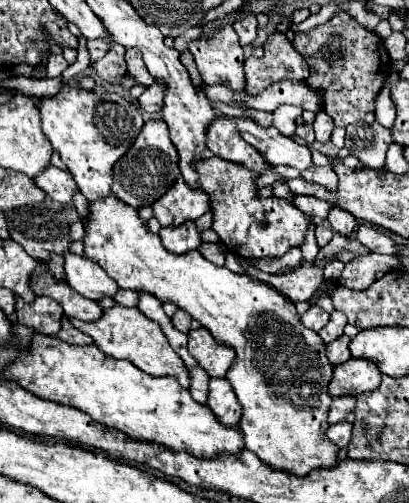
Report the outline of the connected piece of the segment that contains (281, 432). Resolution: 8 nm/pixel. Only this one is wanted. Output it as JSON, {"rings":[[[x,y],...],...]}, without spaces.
{"rings":[[[110,192],[100,202],[90,202],[88,216],[84,220],[82,242],[84,258],[96,262],[110,278],[118,282],[120,288],[146,292],[156,296],[160,302],[178,304],[178,308],[182,308],[204,328],[208,328],[218,342],[236,350],[236,360],[230,366],[226,378],[232,384],[234,394],[238,396],[244,410],[240,428],[244,434],[246,450],[254,452],[266,466],[284,470],[294,476],[306,476],[316,468],[336,466],[340,448],[330,440],[322,440],[328,430],[328,410],[332,404],[332,398],[328,394],[332,364],[326,358],[326,344],[316,332],[302,326],[298,312],[288,298],[282,298],[282,294],[260,280],[240,276],[230,272],[228,268],[206,262],[206,258],[198,250],[186,254],[168,252],[162,246],[160,238],[152,234],[150,228],[140,220],[138,210],[118,200],[114,192]]]}

